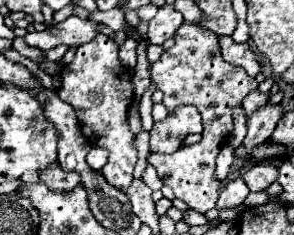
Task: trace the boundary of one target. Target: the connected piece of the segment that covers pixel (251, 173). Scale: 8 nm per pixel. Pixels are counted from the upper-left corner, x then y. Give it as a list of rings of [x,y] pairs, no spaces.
[[[260,162],[252,168],[248,168],[244,174],[242,174],[244,182],[248,184],[248,188],[252,192],[260,192],[264,188],[268,188],[272,182],[276,182],[278,178],[278,168],[268,164],[268,162]]]

